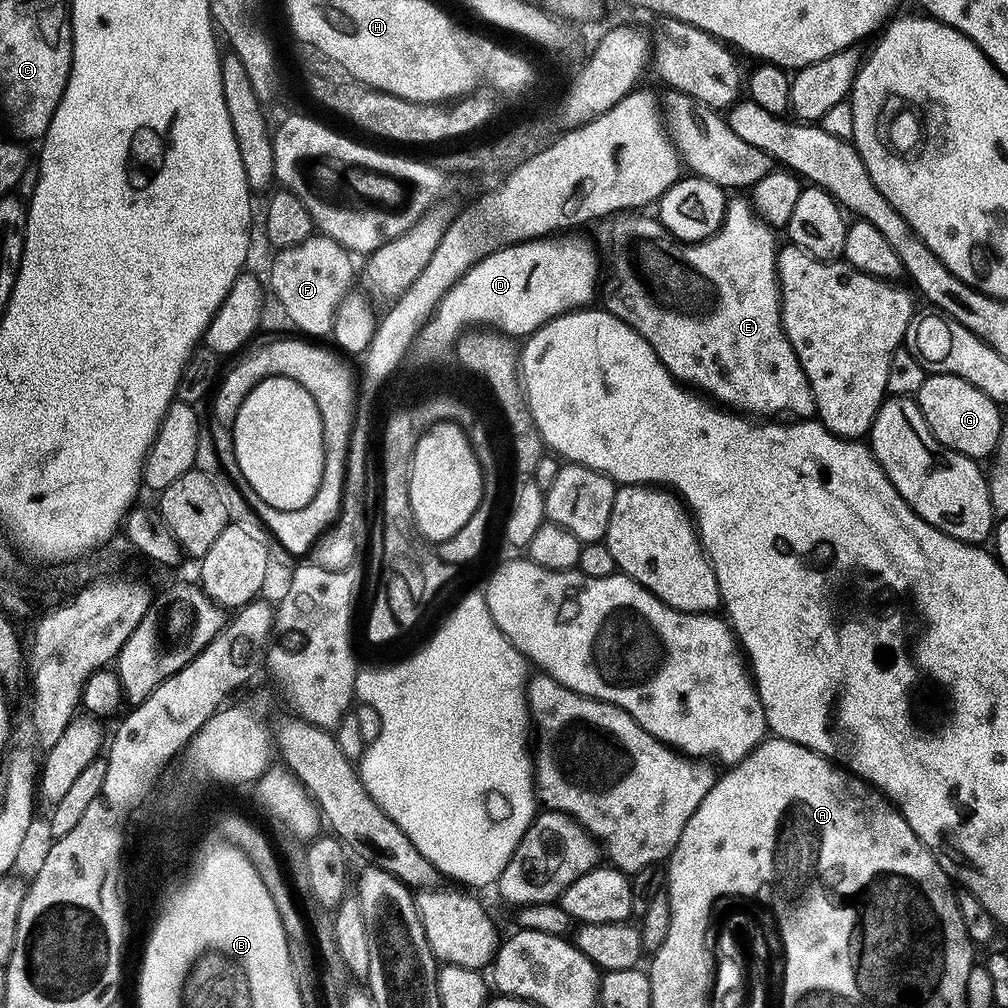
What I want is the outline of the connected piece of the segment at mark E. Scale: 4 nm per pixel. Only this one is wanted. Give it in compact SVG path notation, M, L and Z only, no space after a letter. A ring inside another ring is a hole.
M736 194L736 196L727 201L726 207L724 209L724 223L720 225L718 231L715 232L714 235L708 236L705 240L698 240L695 243L685 242L683 240L677 240L675 236L671 236L668 232L664 231L664 225L660 223L659 219L653 218L652 220L648 216L639 216L642 215L639 211L629 210L629 211L621 211L619 214L610 215L605 219L599 221L598 227L600 227L600 248L598 244L598 252L602 257L602 296L604 292L604 304L603 307L607 309L607 311L611 312L612 315L617 316L619 320L622 322L626 322L629 324L636 333L642 338L646 338L646 342L652 347L654 350L654 354L658 354L658 358L661 362L666 366L666 370L670 370L670 374L675 376L677 380L683 382L688 386L695 386L701 393L707 394L715 403L729 409L735 410L740 414L751 414L756 418L776 418L779 412L793 412L791 415L796 418L812 418L816 416L816 403L814 402L814 394L810 390L810 382L806 378L806 374L802 370L802 366L798 362L798 358L794 354L794 346L790 346L790 342L788 341L788 335L784 333L784 324L780 320L780 282L776 278L776 254L778 251L778 243L776 244L776 236L777 233L774 231L772 227L769 226L765 220L761 218L761 216L756 215L755 208L752 207L751 203L747 199L744 200L742 195Z

